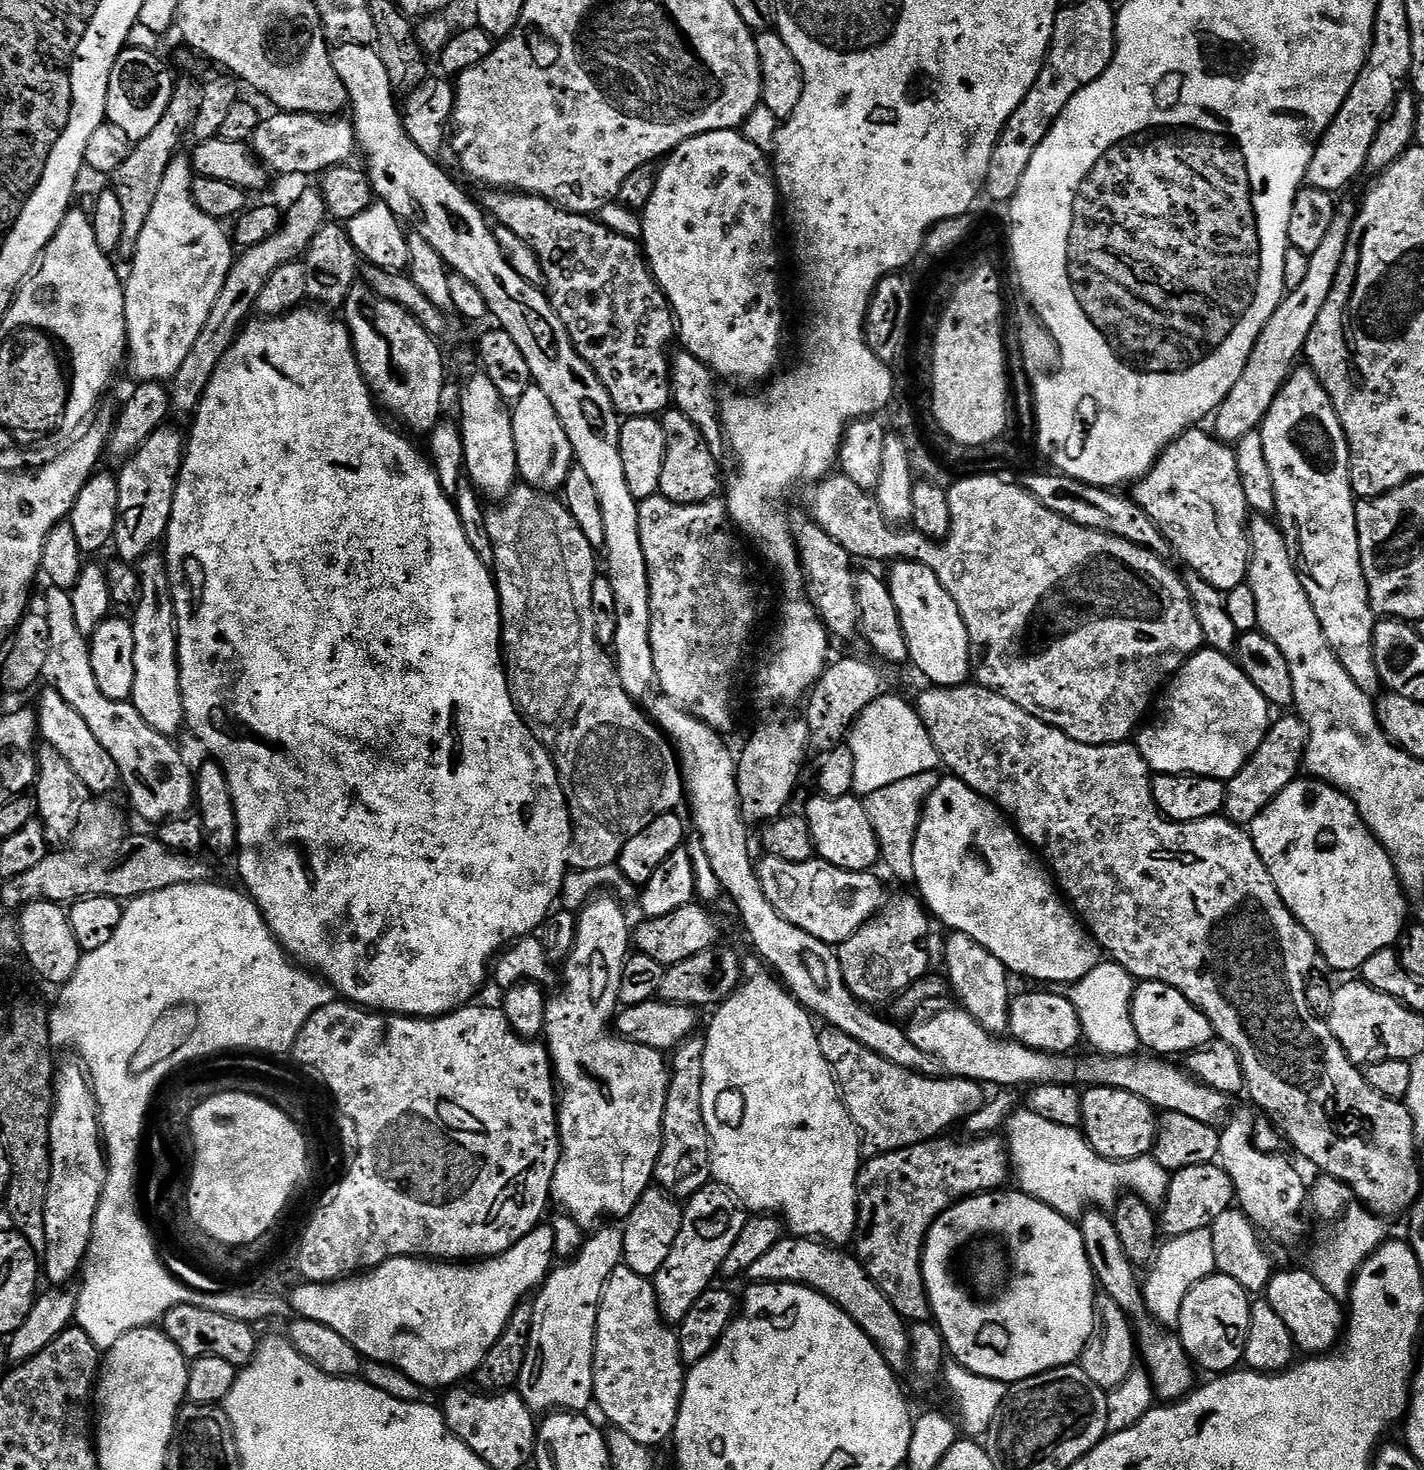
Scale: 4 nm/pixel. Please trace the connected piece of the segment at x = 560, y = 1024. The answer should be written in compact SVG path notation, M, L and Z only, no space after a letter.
M592 898L580 908L576 916L576 941L570 950L567 960L563 961L564 989L561 992L551 993L548 996L546 1006L546 1022L542 1033L543 1043L548 1049L548 1056L552 1060L552 1071L558 1085L558 1123L560 1125L560 1161L558 1170L552 1179L551 1199L561 1204L563 1211L578 1222L578 1226L588 1230L599 1225L603 1216L620 1216L627 1218L634 1210L634 1206L642 1198L644 1191L653 1183L656 1175L656 1163L660 1157L660 1151L664 1145L664 1107L666 1106L666 1094L668 1093L668 1078L670 1075L670 1064L665 1053L657 1052L650 1046L635 1044L632 1040L625 1040L610 1031L610 1025L618 1011L620 1004L620 987L622 986L622 970L624 961L630 955L630 924L624 917L621 901L616 898L610 900L598 900Z

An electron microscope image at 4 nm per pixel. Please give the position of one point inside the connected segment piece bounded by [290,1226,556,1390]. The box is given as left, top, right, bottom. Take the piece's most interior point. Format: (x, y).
(435, 1321)

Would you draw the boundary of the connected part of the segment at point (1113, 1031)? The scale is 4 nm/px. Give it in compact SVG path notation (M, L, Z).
M1101 962L1086 974L1086 978L1077 980L1067 989L1068 1001L1078 1012L1078 1022L1083 1039L1088 1040L1089 1049L1095 1050L1101 1056L1135 1056L1140 1048L1140 1039L1134 1030L1132 1021L1132 995L1136 989L1134 978L1125 968L1115 962Z

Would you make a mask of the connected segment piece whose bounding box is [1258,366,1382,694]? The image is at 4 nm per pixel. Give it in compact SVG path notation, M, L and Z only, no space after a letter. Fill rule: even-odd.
M1297 367L1289 375L1287 382L1280 387L1280 392L1274 398L1263 424L1258 429L1262 446L1266 450L1266 462L1270 462L1270 478L1274 478L1275 515L1280 516L1278 527L1284 533L1284 541L1290 550L1294 570L1302 582L1302 590L1306 590L1314 606L1314 614L1322 626L1322 634L1326 634L1326 642L1334 650L1338 662L1342 662L1346 674L1354 678L1354 686L1358 686L1358 690L1363 692L1376 694L1382 688L1378 666L1374 666L1372 645L1378 617L1368 601L1368 587L1360 561L1356 529L1358 500L1352 491L1346 434L1322 382L1318 382L1311 368L1300 367Z

